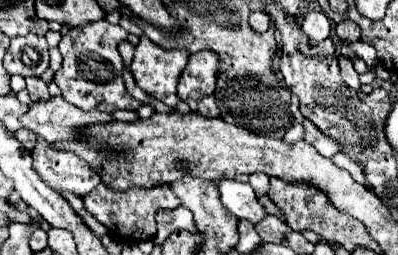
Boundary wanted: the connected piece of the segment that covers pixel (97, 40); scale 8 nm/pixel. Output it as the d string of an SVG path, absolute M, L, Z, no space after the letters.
M106 20L72 28L62 36L62 42L58 48L64 56L64 62L62 62L62 68L54 76L54 82L62 90L62 96L66 102L78 106L84 112L88 110L114 112L118 108L138 110L142 106L142 102L126 94L126 88L122 82L124 62L118 52L118 44L126 38L128 38L128 32L122 26L112 26Z

